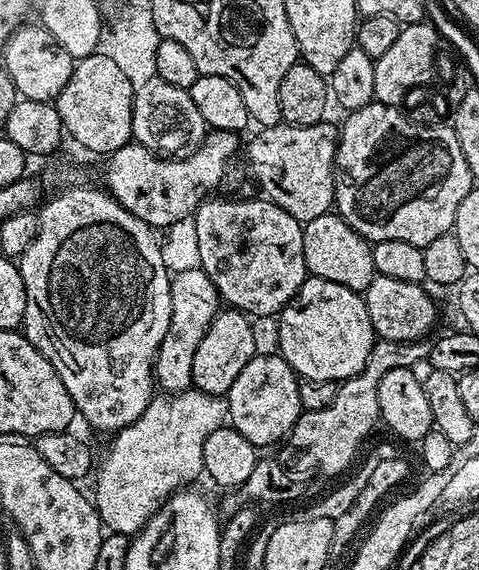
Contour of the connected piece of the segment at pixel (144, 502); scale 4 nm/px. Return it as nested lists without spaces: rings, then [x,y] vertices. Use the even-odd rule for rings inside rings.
[[[188,386],[183,392],[155,395],[140,419],[116,433],[106,465],[97,469],[98,481],[94,484],[92,499],[103,525],[110,532],[118,532],[122,536],[133,537],[141,532],[150,521],[151,514],[157,512],[168,497],[185,489],[189,480],[203,475],[204,438],[208,438],[212,430],[223,427],[227,420],[227,401],[220,396],[204,394],[199,388]]]

